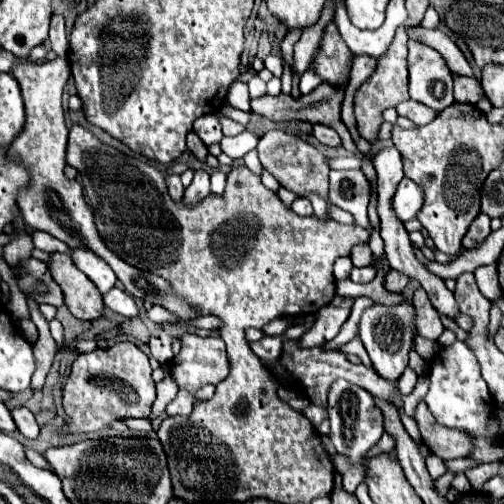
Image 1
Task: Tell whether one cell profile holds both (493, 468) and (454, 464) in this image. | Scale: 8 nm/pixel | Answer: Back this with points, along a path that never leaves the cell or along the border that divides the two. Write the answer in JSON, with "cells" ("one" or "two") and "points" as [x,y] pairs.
{"cells":"two","points":[[464,472],[468,469],[473,469],[473,467],[477,467],[478,464]]}

